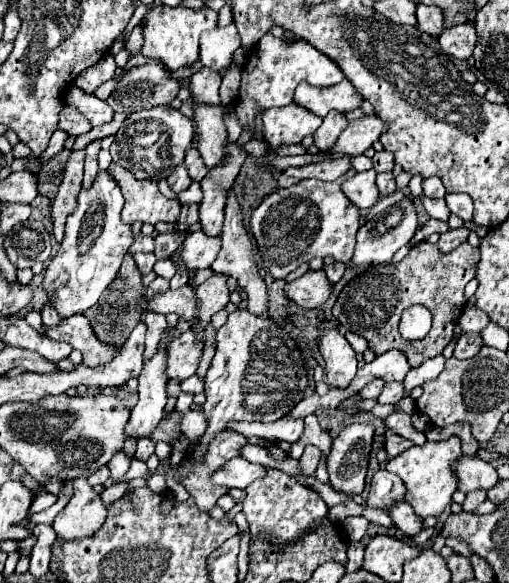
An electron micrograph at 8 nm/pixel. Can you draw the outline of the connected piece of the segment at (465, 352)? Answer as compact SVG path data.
M478 333L460 335L460 339L456 343L456 349L454 349L454 357L456 359L470 359L482 349L482 345L484 343L482 343L482 337Z

